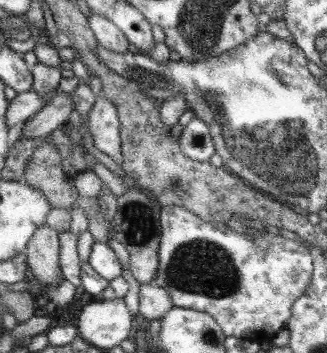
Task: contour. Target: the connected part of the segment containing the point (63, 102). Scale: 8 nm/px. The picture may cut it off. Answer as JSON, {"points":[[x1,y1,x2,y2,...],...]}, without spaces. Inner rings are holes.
{"points":[[59,89,56,95,41,109,34,114,23,130,17,142,23,139,45,139,53,131,61,128,68,121,69,114,74,109,70,94]]}

